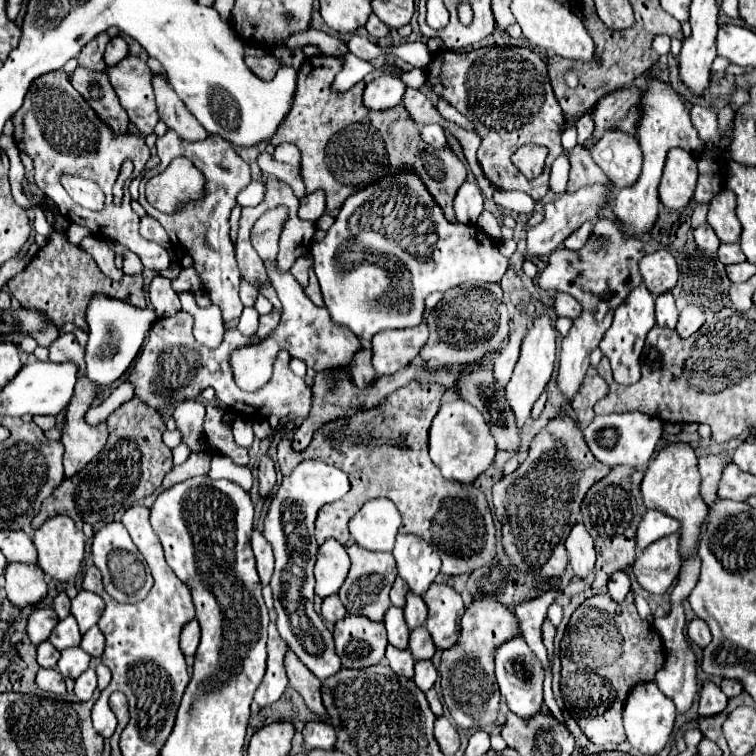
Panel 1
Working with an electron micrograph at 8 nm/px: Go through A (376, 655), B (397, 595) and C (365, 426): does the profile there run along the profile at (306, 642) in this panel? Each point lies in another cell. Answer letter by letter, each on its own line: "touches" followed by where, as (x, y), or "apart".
A: touches (334, 648)
B: apart
C: touches (329, 502)

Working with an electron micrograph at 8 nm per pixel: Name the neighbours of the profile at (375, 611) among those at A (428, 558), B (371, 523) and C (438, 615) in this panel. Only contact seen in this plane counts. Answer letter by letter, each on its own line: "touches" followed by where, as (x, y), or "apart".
A: touches (395, 563)
B: touches (368, 549)
C: apart

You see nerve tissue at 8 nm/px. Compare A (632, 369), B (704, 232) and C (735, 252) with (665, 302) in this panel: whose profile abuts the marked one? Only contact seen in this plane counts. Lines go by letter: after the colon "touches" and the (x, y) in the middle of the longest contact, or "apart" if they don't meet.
A: touches (654, 311)
B: apart
C: apart

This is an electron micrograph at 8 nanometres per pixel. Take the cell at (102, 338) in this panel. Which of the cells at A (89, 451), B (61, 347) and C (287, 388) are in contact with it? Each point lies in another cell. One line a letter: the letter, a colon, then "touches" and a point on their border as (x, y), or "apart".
A: touches (92, 381)
B: touches (84, 362)
C: touches (141, 346)

